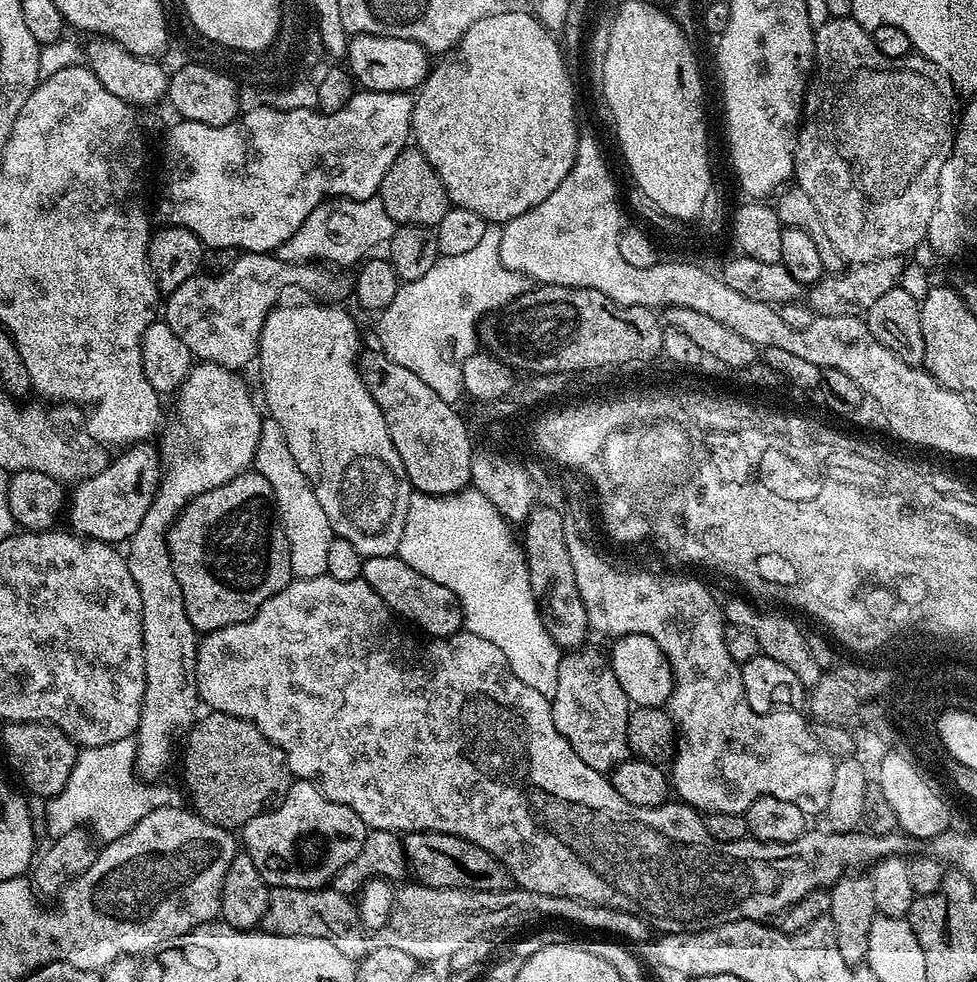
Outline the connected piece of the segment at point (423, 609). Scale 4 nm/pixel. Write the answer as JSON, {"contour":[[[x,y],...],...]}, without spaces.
{"contour":[[[399,555],[369,556],[363,563],[363,580],[379,594],[384,605],[401,621],[409,620],[410,623],[417,624],[421,628],[419,631],[428,638],[447,638],[461,631],[464,615],[460,603],[453,592],[442,586],[442,582],[434,582],[434,578],[418,574],[418,570],[414,570],[414,566],[406,566]]]}

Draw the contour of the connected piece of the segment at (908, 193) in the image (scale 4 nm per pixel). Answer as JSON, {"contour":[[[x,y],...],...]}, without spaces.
{"contour":[[[834,16],[824,21],[815,29],[816,54],[814,67],[810,73],[808,86],[804,90],[804,107],[802,123],[796,134],[796,151],[794,153],[794,180],[806,192],[807,197],[814,202],[822,224],[826,228],[827,237],[834,242],[838,254],[849,265],[878,262],[878,258],[907,257],[907,252],[915,250],[919,244],[925,243],[928,227],[936,217],[938,206],[938,182],[942,178],[942,166],[946,166],[946,158],[950,158],[952,138],[956,134],[958,123],[958,93],[953,88],[948,76],[934,62],[925,56],[909,54],[902,58],[886,58],[878,46],[874,46],[871,31],[863,28],[855,18]]]}

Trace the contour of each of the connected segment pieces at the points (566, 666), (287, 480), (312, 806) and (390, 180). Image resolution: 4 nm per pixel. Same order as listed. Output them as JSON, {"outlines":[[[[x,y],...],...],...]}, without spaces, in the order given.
{"outlines":[[[[589,646],[579,650],[568,650],[561,655],[558,666],[558,690],[550,697],[552,702],[552,717],[554,726],[558,726],[558,734],[570,742],[574,754],[586,762],[594,770],[608,774],[613,768],[618,767],[623,760],[629,759],[628,747],[628,713],[630,705],[622,686],[618,686],[618,678],[614,678],[614,670],[609,657],[600,652],[595,652]]],[[[271,416],[265,417],[262,422],[254,468],[266,478],[266,482],[270,482],[270,490],[276,499],[276,510],[290,542],[293,577],[305,580],[325,575],[329,571],[328,559],[332,556],[332,540],[334,541],[330,518],[326,518],[326,510],[322,510],[318,503],[312,483],[306,478],[306,474],[302,474],[302,470],[298,470],[298,462],[294,462],[294,454],[290,454],[290,446],[286,442],[286,434],[282,434],[282,426]]],[[[296,778],[281,804],[244,824],[242,848],[273,889],[326,888],[346,862],[354,862],[369,831],[354,810],[326,798],[311,780]]],[[[415,146],[403,148],[394,158],[386,178],[382,178],[378,193],[386,212],[396,226],[435,226],[446,218],[450,201],[434,166]]]]}

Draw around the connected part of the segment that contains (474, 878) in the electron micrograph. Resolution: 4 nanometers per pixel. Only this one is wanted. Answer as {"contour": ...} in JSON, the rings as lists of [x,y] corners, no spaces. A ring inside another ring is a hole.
{"contour":[[[409,832],[403,837],[402,847],[404,858],[410,872],[413,872],[415,883],[425,884],[431,888],[457,888],[458,890],[470,890],[471,892],[505,892],[510,887],[510,877],[494,858],[482,846],[474,846],[474,842],[458,838],[454,834],[442,834],[441,832]]]}

